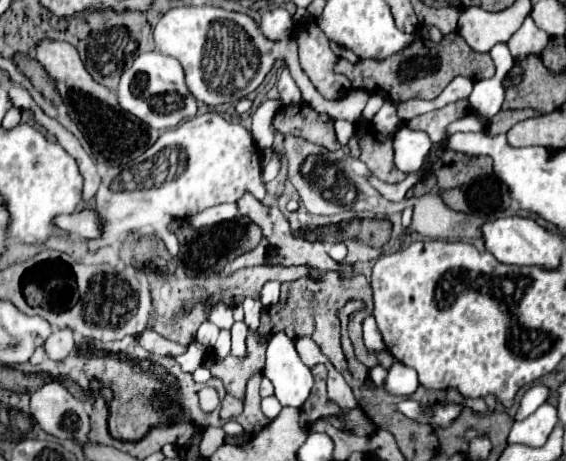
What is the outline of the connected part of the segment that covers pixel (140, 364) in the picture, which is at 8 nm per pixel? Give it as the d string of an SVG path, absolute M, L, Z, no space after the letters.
M125 337L115 343L85 339L83 343L75 345L75 349L69 353L67 359L59 363L59 373L63 377L73 379L81 387L87 387L89 379L95 377L105 387L113 389L115 399L111 401L111 409L109 409L109 433L115 439L139 441L151 427L159 423L167 423L167 415L159 415L159 411L155 411L155 403L151 403L151 395L155 395L155 391L163 391L163 395L167 395L171 403L179 403L179 407L183 407L183 411L187 411L187 415L195 419L197 427L207 427L207 425L221 427L219 411L207 415L199 409L197 395L203 383L195 383L189 373L181 371L175 359L157 357L145 351L135 337Z

